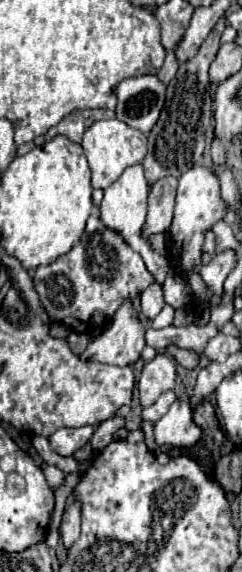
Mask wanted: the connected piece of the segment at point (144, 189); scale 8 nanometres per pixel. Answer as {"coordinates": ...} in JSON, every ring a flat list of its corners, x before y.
{"coordinates":[[134,164,130,168,124,170,124,174,104,190,104,200,100,204,100,218,102,222,110,228,110,230,116,230,118,234,124,236,124,240,144,258,146,262,146,268,150,270,150,274,156,278,156,282,164,282,168,270,170,270,170,262,166,256,154,252,150,248,150,244,146,244,142,240,142,236,138,236,144,220,146,220,146,196,148,196,148,180,144,178,144,168,142,164]]}

